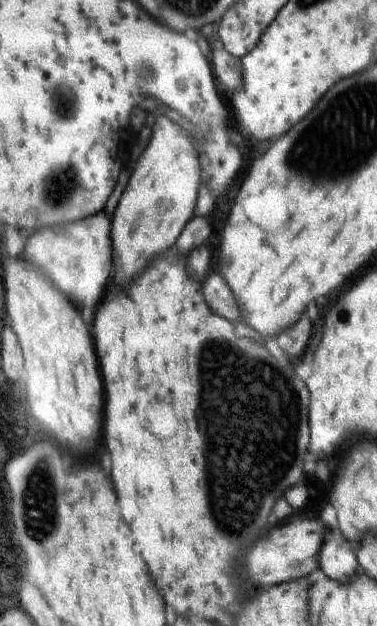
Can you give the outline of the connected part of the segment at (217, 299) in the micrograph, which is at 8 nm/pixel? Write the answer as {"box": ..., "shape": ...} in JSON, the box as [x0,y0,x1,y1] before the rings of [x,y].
{"box":[202,273,240,323],"shape":[[[212,273],[204,285],[202,285],[202,295],[206,297],[206,303],[210,305],[210,309],[216,315],[222,315],[224,319],[230,319],[232,323],[240,323],[240,311],[236,305],[236,299],[232,297],[232,291],[228,289],[228,285],[224,283],[224,279],[220,279],[218,273]]]}

